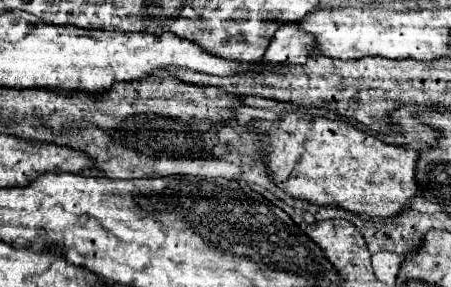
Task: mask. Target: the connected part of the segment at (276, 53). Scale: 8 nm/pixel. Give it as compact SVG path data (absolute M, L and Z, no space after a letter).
M281 23L275 31L265 61L285 63L285 65L303 65L311 53L315 53L317 41L311 33L303 31L297 23Z

